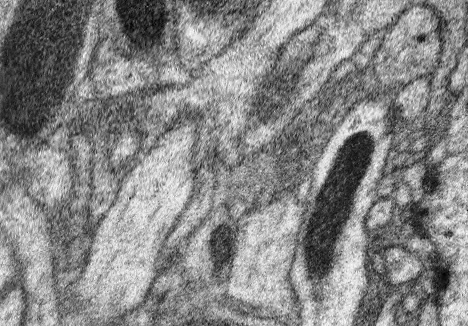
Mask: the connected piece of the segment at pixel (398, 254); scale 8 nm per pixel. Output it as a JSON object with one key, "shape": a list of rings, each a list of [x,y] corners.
{"shape":[[[403,245],[390,247],[386,251],[388,267],[387,282],[402,286],[406,282],[416,281],[424,272],[424,256],[422,252],[410,252]]]}

